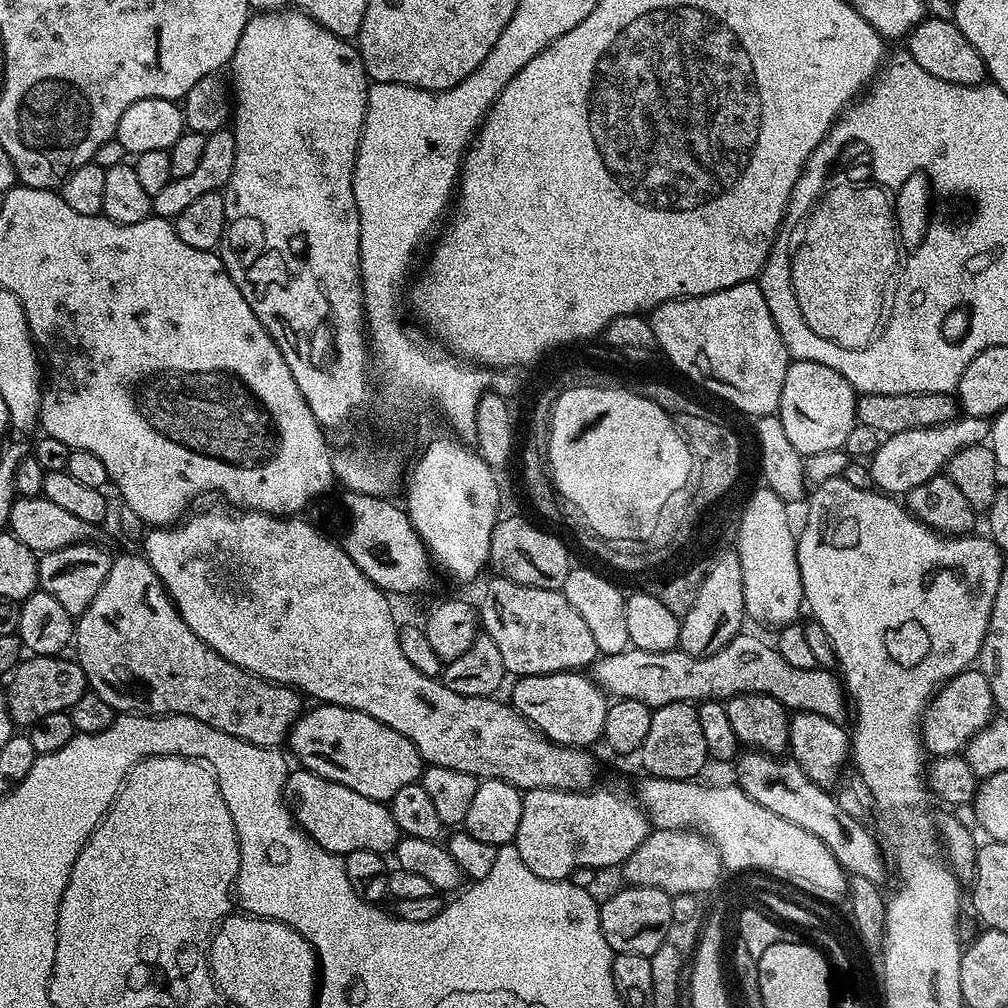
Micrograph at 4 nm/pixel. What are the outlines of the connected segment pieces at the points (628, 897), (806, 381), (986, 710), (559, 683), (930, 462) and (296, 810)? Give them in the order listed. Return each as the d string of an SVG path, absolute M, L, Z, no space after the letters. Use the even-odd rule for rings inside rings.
M641 884L623 886L613 896L608 896L600 904L600 925L606 942L613 953L642 954L651 958L666 942L672 919L670 906L672 896L660 888L651 888Z
M792 360L786 370L778 409L782 430L786 430L790 446L794 446L794 450L798 450L804 458L819 452L843 449L850 430L858 423L857 397L856 389L846 382L846 378L842 378L842 374L838 374L838 370L822 366L822 362Z
M966 670L954 677L944 688L944 697L932 703L932 708L926 710L922 717L922 739L925 749L933 757L954 756L963 753L968 743L972 741L982 729L991 724L994 719L994 705L990 682L986 682L984 673L979 670Z
M580 670L555 672L541 676L522 676L515 683L510 697L512 707L548 740L566 748L587 749L592 746L588 744L603 737L610 700L604 689L596 687L591 675Z
M958 416L948 423L936 427L910 429L891 434L880 443L878 450L869 459L873 485L883 493L907 494L930 477L941 473L947 460L961 448L985 443L992 434L992 424L987 417Z
M307 770L289 771L284 783L284 802L305 836L338 856L345 857L354 850L388 854L395 849L402 835L387 803L366 798L366 794L350 790L350 786L342 786Z

